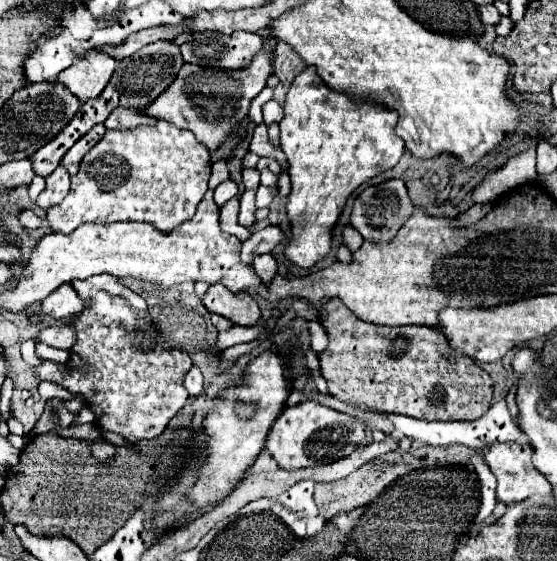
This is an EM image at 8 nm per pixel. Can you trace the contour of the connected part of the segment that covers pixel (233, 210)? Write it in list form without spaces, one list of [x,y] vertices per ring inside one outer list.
[[[233,197],[219,209],[219,225],[221,225],[221,231],[235,235],[239,241],[245,241],[251,235],[251,231],[237,223],[237,215],[239,215],[239,199]]]

